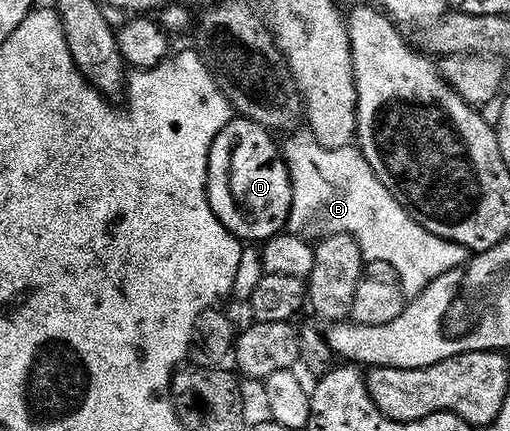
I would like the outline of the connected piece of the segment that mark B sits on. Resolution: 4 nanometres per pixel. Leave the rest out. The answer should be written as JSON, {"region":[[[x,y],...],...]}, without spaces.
{"region":[[[308,129],[295,130],[287,139],[290,140],[283,142],[280,150],[292,181],[292,209],[285,226],[289,234],[307,241],[321,241],[330,235],[353,235],[367,264],[387,263],[395,271],[393,274],[397,282],[401,283],[407,300],[415,299],[417,295],[424,293],[424,289],[428,289],[428,285],[432,285],[436,277],[444,277],[444,273],[466,266],[467,251],[452,241],[428,233],[428,229],[420,226],[402,208],[400,201],[396,201],[396,197],[388,189],[384,189],[384,185],[357,146],[324,149]]]}

